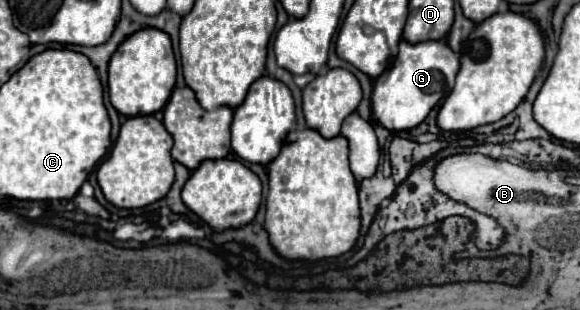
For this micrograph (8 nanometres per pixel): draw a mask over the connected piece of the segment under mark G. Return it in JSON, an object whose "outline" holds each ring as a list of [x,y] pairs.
{"outline":[[[403,39],[399,43],[399,55],[395,57],[393,67],[375,79],[371,97],[373,117],[389,131],[417,127],[429,115],[429,111],[451,93],[459,65],[459,57],[445,41],[409,43]]]}

